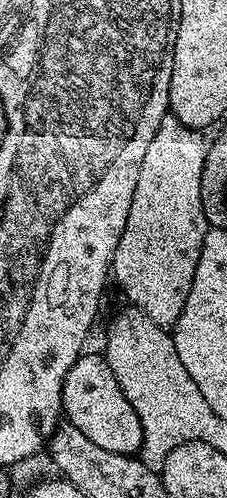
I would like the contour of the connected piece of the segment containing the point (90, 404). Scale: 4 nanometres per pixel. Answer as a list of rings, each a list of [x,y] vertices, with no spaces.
[[[82,353],[81,357],[71,364],[61,389],[61,409],[64,417],[91,444],[99,444],[99,448],[107,448],[107,452],[136,455],[143,440],[143,424],[139,424],[139,416],[135,408],[123,396],[119,388],[119,380],[115,380],[115,372],[111,372],[109,363],[100,353]]]

